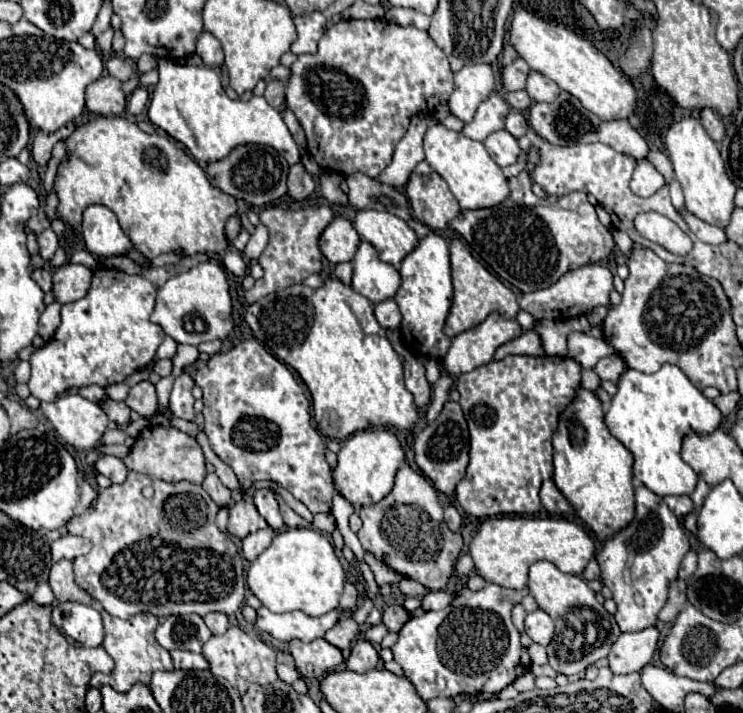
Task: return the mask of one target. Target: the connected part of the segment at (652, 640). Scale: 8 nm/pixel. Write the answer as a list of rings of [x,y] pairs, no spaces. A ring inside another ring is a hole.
[[[655,627],[637,631],[637,633],[621,633],[613,643],[609,653],[609,669],[615,675],[639,673],[655,655],[659,631]]]

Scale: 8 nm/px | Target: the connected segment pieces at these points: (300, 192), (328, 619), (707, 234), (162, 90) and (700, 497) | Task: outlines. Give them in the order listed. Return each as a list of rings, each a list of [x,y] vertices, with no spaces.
[[[299,163],[297,167],[291,167],[291,171],[289,171],[289,175],[287,175],[287,187],[289,187],[289,193],[287,193],[287,195],[289,195],[293,201],[301,203],[301,201],[305,201],[305,199],[313,193],[315,181],[313,181],[313,177],[305,171],[305,167]]]
[[[259,607],[255,627],[259,631],[269,633],[277,641],[301,639],[303,643],[309,643],[313,639],[323,637],[337,623],[337,617],[339,617],[339,609],[323,617],[309,617],[303,611],[291,611],[291,613],[277,615],[265,607]]]
[[[681,211],[681,215],[683,215],[683,219],[687,221],[689,229],[691,229],[701,241],[705,241],[705,243],[709,243],[709,245],[723,245],[723,243],[727,243],[727,235],[725,235],[723,229],[713,227],[713,225],[709,225],[709,223],[697,219],[697,217],[695,217],[693,213],[689,213],[689,211]]]
[[[161,59],[159,83],[151,91],[147,117],[153,125],[183,143],[197,161],[209,163],[223,159],[235,145],[241,143],[271,145],[281,151],[289,165],[297,165],[301,161],[299,149],[279,111],[275,111],[263,97],[253,97],[249,101],[229,99],[221,87],[219,73],[209,67],[173,65],[171,61]]]
[[[699,479],[699,481],[697,481],[697,487],[695,487],[695,491],[689,495],[689,497],[691,497],[691,501],[695,503],[695,509],[699,509],[699,507],[701,507],[701,503],[705,501],[705,498],[708,494],[709,485],[707,485],[703,479]]]

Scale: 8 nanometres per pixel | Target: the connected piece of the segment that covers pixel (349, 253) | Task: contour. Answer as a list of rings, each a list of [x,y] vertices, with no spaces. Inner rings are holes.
[[[335,217],[319,237],[319,251],[327,257],[329,263],[351,261],[361,237],[345,217]]]

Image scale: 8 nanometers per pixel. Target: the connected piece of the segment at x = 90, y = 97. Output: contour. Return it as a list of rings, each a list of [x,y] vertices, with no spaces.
[[[103,75],[101,79],[93,81],[85,91],[85,109],[101,117],[121,115],[125,111],[121,81],[111,75]]]

